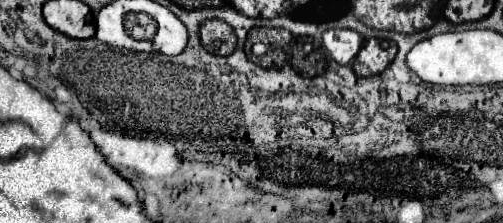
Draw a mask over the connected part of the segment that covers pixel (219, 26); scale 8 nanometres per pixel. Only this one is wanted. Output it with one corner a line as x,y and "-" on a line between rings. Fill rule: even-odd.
209,19
199,27
199,39
205,51
213,55
229,55
235,51
237,35
225,21

